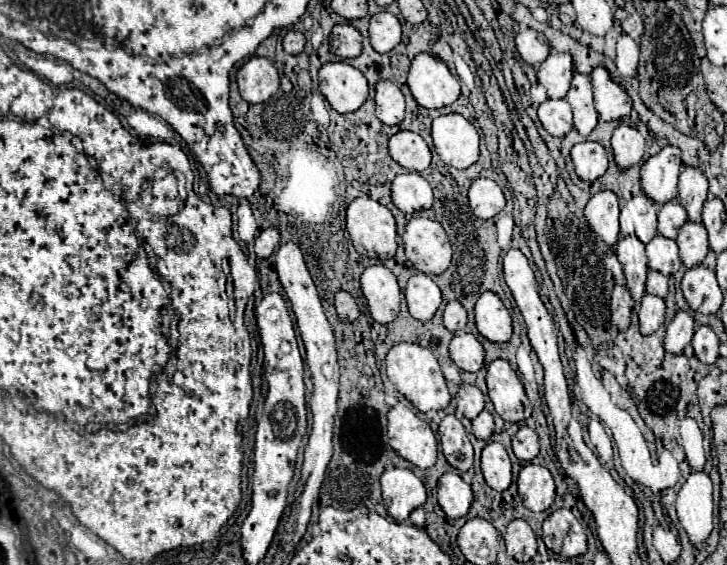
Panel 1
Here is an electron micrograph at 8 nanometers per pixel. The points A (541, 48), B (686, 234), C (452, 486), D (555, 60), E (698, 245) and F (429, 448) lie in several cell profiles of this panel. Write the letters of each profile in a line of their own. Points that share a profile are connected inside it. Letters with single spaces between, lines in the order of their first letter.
A
B E
C
D
F

